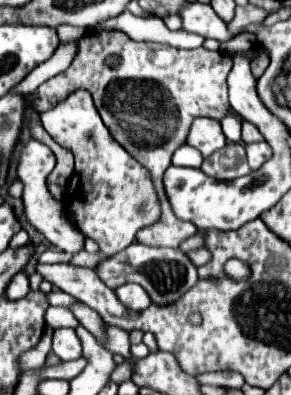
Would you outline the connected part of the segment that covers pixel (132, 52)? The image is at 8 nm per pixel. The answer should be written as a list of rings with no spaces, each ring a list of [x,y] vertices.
[[[117,30],[85,34],[77,46],[79,50],[71,66],[37,88],[33,94],[33,108],[45,112],[77,88],[91,92],[109,132],[141,166],[151,172],[161,200],[161,222],[139,230],[136,240],[153,248],[179,248],[181,242],[197,232],[197,228],[173,214],[163,188],[163,174],[171,166],[173,152],[185,144],[191,122],[197,116],[223,120],[233,112],[227,86],[233,56],[209,52],[205,48],[179,50],[155,42],[135,42]]]

